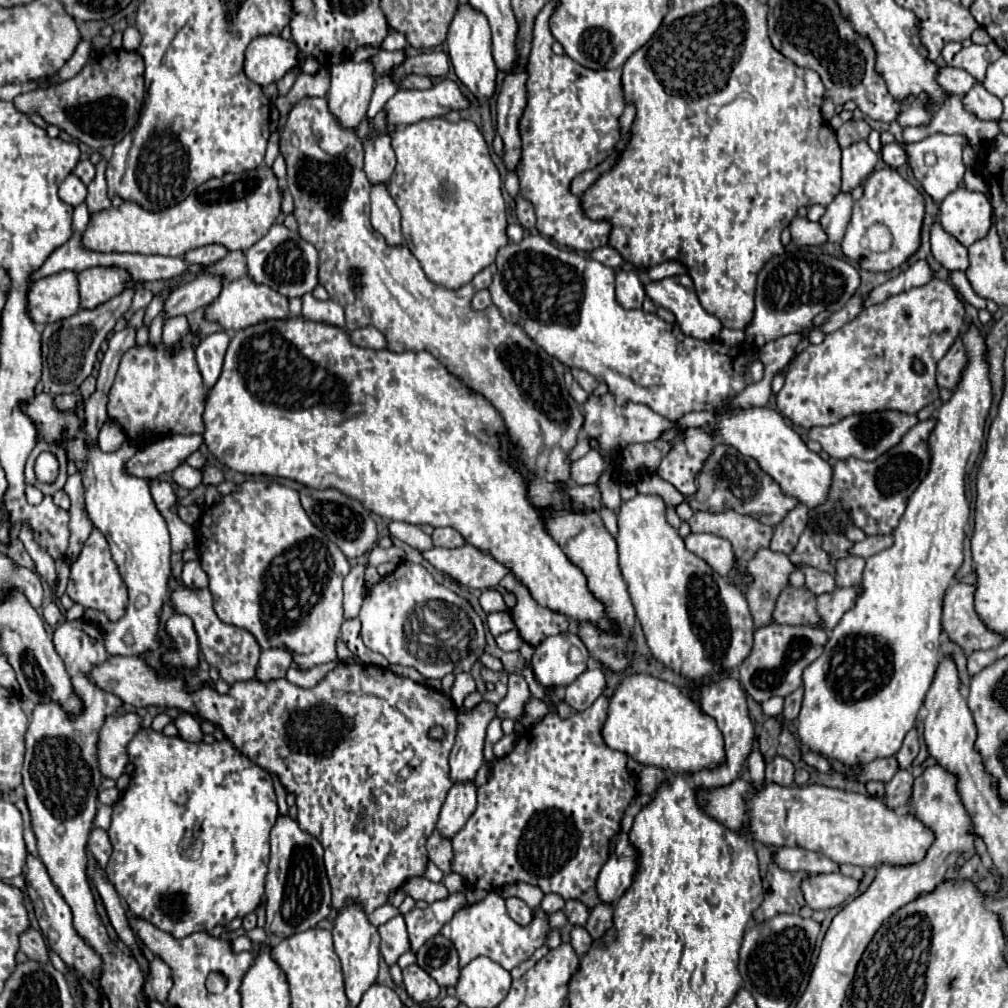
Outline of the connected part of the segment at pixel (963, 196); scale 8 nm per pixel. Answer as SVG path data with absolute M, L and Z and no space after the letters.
M954 190L940 204L940 224L964 246L970 246L992 228L992 206L982 192Z

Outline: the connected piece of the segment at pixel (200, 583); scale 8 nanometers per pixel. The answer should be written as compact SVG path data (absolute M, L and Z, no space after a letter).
M198 560L186 562L182 570L182 582L190 588L206 588L208 586L208 576L204 574L202 566Z

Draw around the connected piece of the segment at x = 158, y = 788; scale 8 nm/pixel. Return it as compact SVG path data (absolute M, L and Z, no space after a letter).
M142 728L132 738L132 742L128 744L128 754L130 754L130 762L136 766L136 770L134 770L134 776L132 776L128 788L124 790L122 798L114 804L112 824L108 828L108 836L110 836L110 842L112 842L112 854L110 854L110 860L104 868L104 872L106 872L106 878L114 884L118 896L122 896L126 900L130 914L152 922L154 926L172 934L174 938L184 938L192 932L212 930L218 924L226 926L234 918L244 918L246 914L254 912L258 908L262 896L264 896L264 882L266 882L268 854L270 854L268 830L272 830L272 822L276 822L276 814L278 814L276 794L274 794L270 774L266 770L262 770L260 766L252 764L228 740L214 742L214 744L206 744L206 742L192 744L192 742L182 740L180 736L168 738L162 732L154 732L152 728Z

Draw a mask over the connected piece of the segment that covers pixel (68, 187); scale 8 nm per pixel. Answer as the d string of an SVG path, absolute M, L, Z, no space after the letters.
M70 174L62 184L60 184L60 190L58 190L58 196L62 202L70 204L70 206L78 206L84 202L86 198L86 186L82 184L82 180L74 174Z

